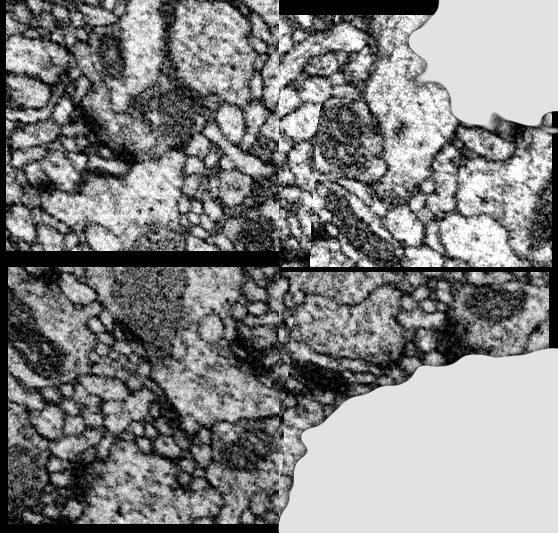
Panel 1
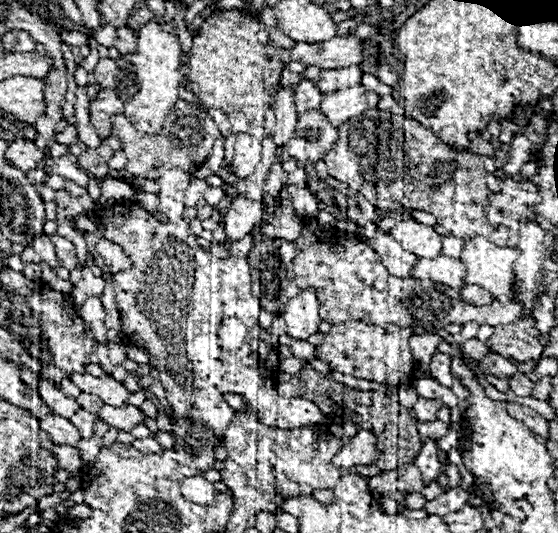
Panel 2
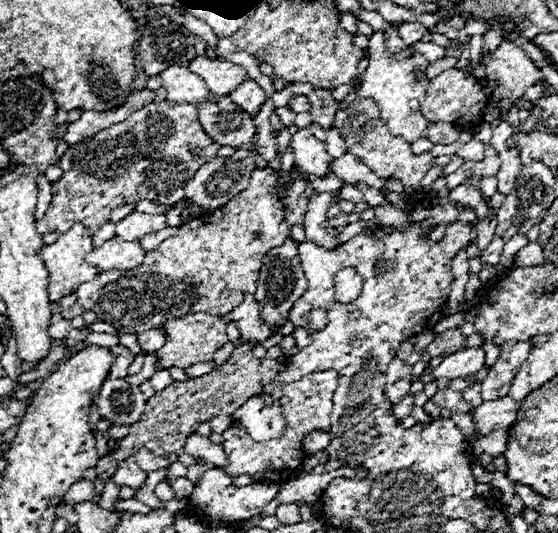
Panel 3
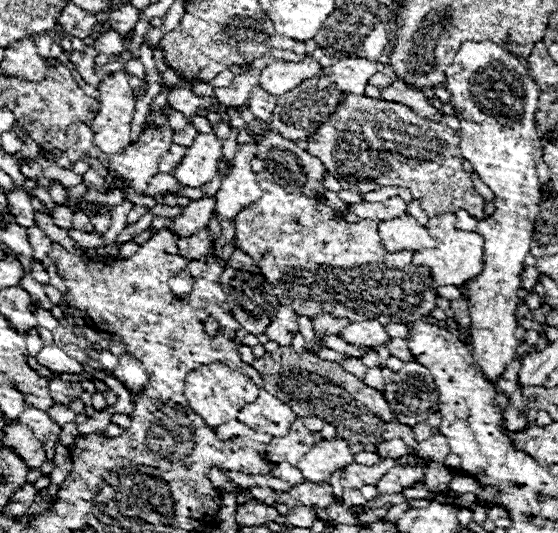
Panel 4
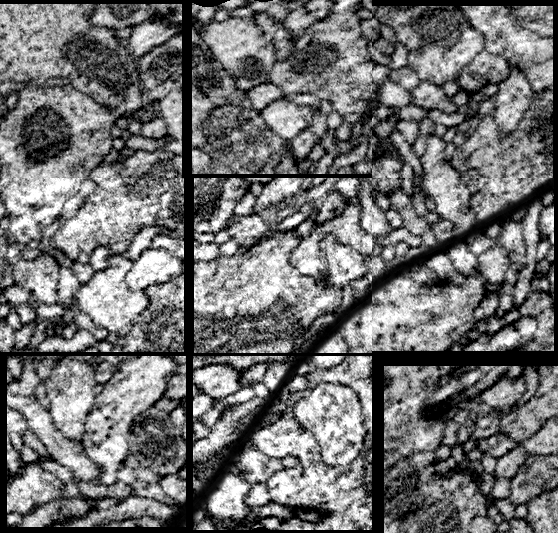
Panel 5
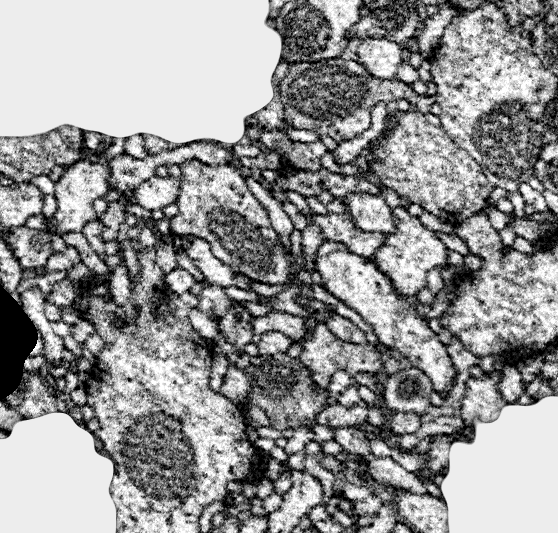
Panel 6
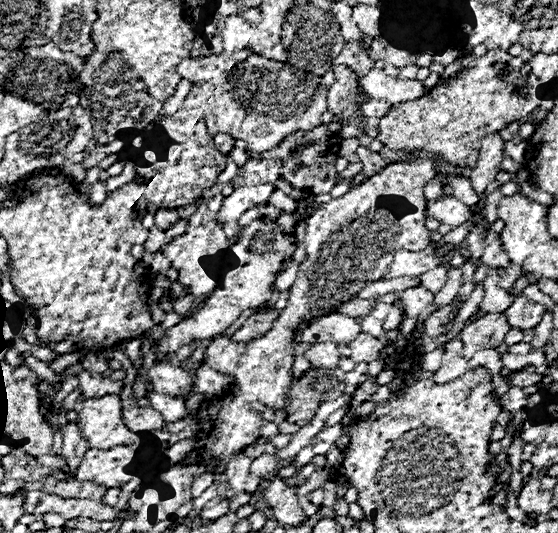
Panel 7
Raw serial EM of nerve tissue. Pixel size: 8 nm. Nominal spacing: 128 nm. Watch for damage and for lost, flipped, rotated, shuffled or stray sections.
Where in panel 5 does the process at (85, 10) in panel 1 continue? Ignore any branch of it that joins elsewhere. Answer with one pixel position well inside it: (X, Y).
(427, 95)

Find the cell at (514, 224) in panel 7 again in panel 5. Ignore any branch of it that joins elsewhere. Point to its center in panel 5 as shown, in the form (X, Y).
(440, 180)

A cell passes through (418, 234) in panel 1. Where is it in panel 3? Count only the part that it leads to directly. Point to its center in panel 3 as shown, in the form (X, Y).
(132, 227)

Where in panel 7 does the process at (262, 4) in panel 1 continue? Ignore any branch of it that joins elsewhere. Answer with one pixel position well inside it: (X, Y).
(286, 21)

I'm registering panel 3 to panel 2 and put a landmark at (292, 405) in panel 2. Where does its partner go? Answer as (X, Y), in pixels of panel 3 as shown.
(259, 393)

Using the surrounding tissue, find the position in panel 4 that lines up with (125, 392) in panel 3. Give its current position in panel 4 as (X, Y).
(409, 382)

